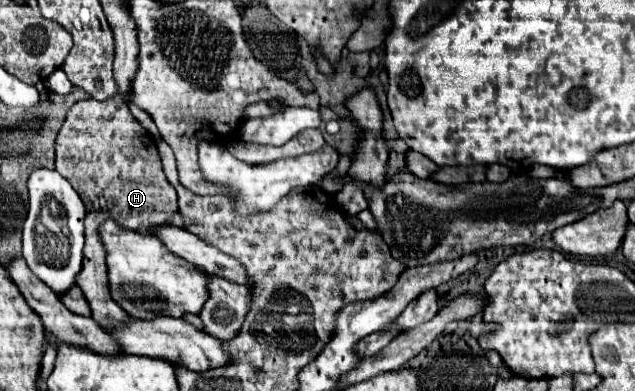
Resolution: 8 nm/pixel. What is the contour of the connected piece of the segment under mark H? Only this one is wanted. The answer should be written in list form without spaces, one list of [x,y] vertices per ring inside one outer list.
[[[124,95],[106,101],[78,101],[70,107],[66,121],[56,137],[56,171],[64,175],[86,205],[86,245],[82,271],[76,285],[86,295],[92,319],[110,331],[110,319],[124,321],[128,313],[120,309],[108,291],[104,247],[98,237],[98,225],[112,217],[128,229],[146,229],[154,223],[166,223],[178,211],[176,191],[166,181],[156,143],[150,133],[130,115]]]

